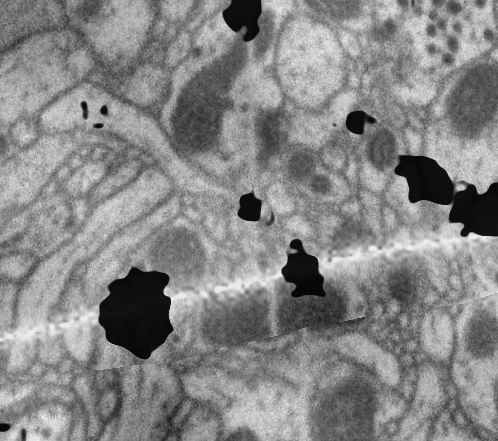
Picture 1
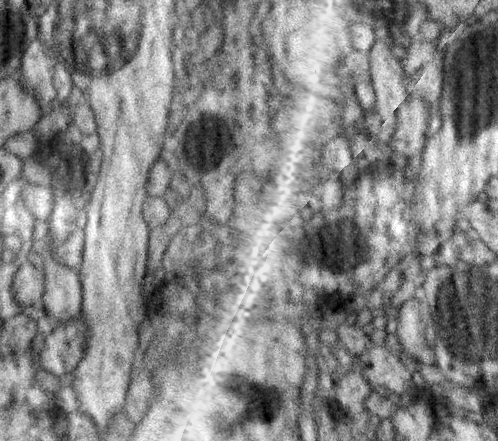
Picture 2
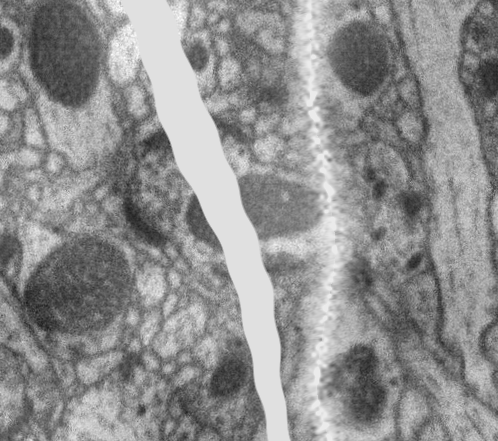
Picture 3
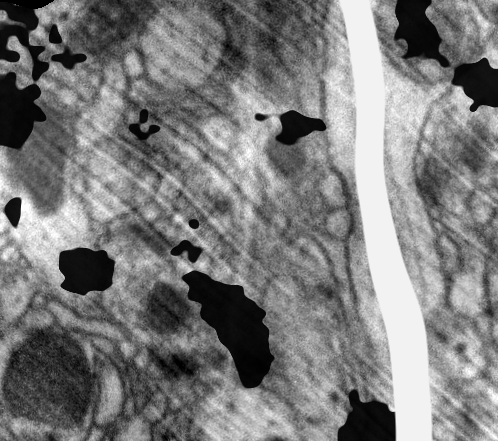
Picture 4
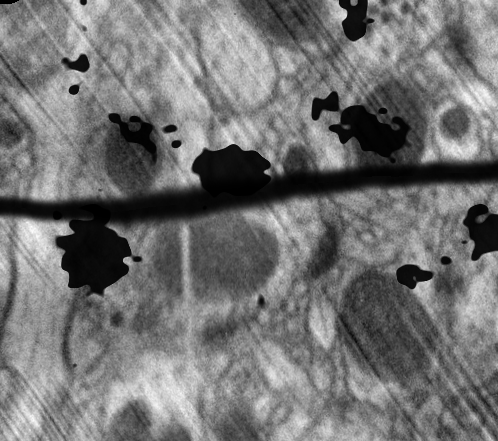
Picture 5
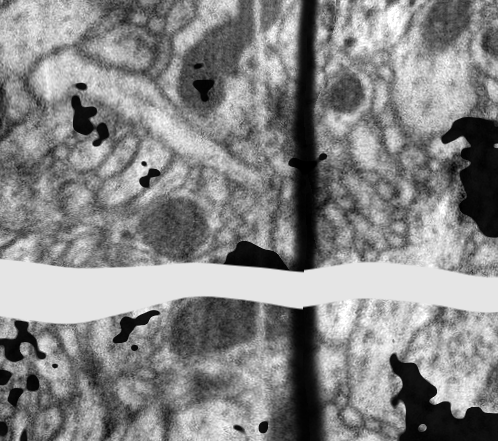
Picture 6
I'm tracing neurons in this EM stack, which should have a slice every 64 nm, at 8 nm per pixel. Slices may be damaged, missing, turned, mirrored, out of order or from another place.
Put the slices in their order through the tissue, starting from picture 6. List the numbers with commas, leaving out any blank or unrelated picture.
6, 1, 5, 3, 2, 4

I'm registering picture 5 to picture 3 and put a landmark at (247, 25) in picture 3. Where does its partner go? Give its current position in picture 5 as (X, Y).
(245, 134)

